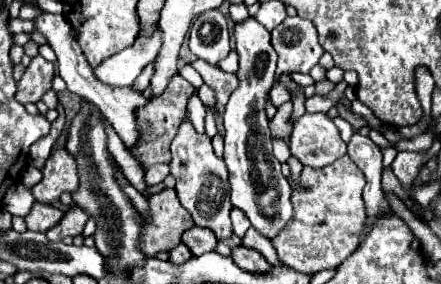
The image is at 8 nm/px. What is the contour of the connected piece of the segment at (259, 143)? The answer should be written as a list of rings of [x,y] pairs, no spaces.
[[[254,17],[234,25],[236,51],[240,55],[240,69],[236,73],[240,85],[230,95],[224,115],[224,161],[230,171],[230,197],[232,205],[242,209],[252,225],[268,239],[286,225],[292,217],[290,183],[280,171],[280,161],[272,153],[272,133],[266,115],[268,93],[276,83],[276,51],[270,45],[270,31],[264,29]]]

